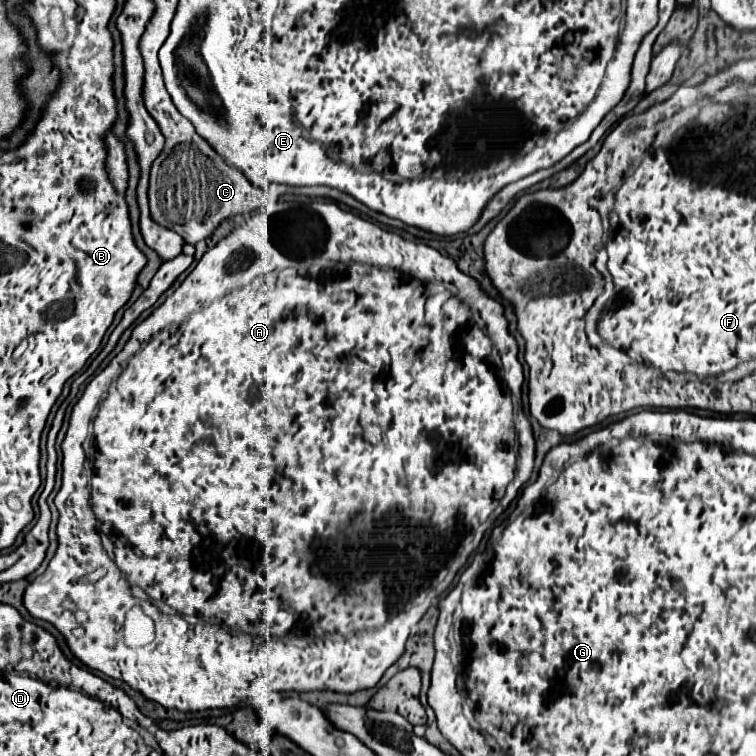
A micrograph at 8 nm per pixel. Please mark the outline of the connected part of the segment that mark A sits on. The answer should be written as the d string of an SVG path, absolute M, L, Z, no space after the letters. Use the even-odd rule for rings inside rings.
M282 202L282 208L272 218L258 210L258 214L254 214L246 224L234 228L226 238L206 250L198 266L186 276L180 288L134 328L132 338L123 350L92 379L73 407L69 428L61 444L64 472L62 488L56 496L59 512L56 528L58 550L46 572L26 588L26 610L32 618L50 622L66 638L70 652L82 664L110 678L124 680L152 702L158 702L164 708L176 708L180 712L232 708L238 702L250 698L256 690L332 690L350 694L374 688L382 674L402 656L412 626L416 626L418 620L426 614L430 602L452 584L456 572L466 564L472 550L478 548L482 538L474 536L474 532L494 512L504 496L508 482L512 478L530 478L532 474L532 426L528 422L528 428L522 430L522 424L516 422L518 418L514 418L512 392L506 388L506 384L502 388L500 366L494 352L496 348L500 354L504 354L504 382L524 380L522 364L518 358L514 360L514 354L518 354L516 340L506 330L508 322L504 318L504 306L486 296L474 278L458 270L452 258L446 258L426 244L408 242L402 236L386 232L380 226L338 208L332 202ZM472 298L488 298L488 304L472 304ZM89 438L92 441L92 452L84 454L82 444ZM86 456L88 461L85 466L91 470L90 478L84 468ZM95 514L99 532L102 525L114 544L118 566L102 548ZM118 568L126 574L126 578L118 576ZM128 580L140 586L152 600L168 604L178 614L160 614L152 602L148 604L134 598ZM132 606L142 606L142 610L146 610L156 626L156 638L152 644L142 648L120 646L124 612L128 612ZM80 612L88 616L84 624L76 620Z

